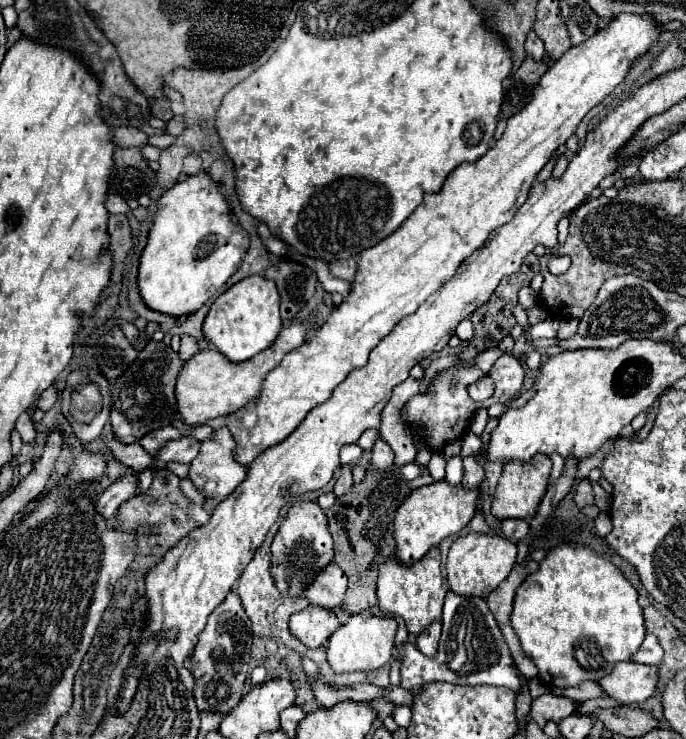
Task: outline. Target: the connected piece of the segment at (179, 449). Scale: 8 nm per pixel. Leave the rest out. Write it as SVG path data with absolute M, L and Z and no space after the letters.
M182 436L178 440L170 440L158 452L154 468L164 468L166 462L190 464L190 460L194 460L194 456L198 454L198 448L200 448L200 442L190 438L190 436Z

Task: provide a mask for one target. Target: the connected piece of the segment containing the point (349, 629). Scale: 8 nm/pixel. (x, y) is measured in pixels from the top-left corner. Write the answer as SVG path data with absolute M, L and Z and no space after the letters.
M352 614L346 624L342 624L328 640L326 658L336 674L344 672L372 672L390 662L394 654L394 636L396 636L394 618L378 618L374 614Z

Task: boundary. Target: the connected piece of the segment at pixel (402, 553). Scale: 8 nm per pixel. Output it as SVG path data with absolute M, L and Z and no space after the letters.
M444 480L414 490L402 502L394 518L394 538L396 538L394 558L406 566L418 562L418 558L422 560L424 554L430 552L430 548L436 548L444 538L458 534L472 520L472 516L478 510L476 504L478 504L476 490L464 490L462 486L450 486Z

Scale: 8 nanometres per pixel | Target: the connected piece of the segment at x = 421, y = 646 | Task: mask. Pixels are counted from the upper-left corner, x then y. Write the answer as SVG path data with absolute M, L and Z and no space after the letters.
M434 622L426 628L426 632L422 632L422 636L418 636L416 646L424 656L434 656L434 652L438 650L438 640L440 640L440 632L442 632L442 624Z

